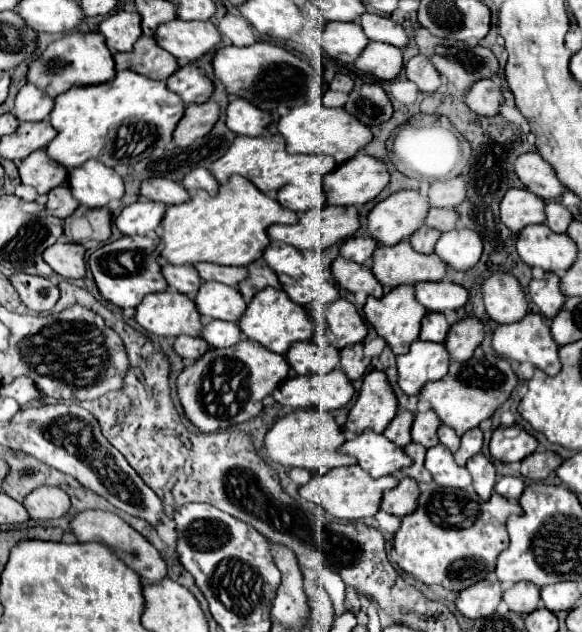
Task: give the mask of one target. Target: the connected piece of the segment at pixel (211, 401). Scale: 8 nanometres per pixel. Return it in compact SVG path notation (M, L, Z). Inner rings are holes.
M249 339L233 347L209 349L195 363L187 365L177 379L179 399L191 423L203 433L235 427L263 409L263 399L289 377L289 363L285 355L271 353Z

